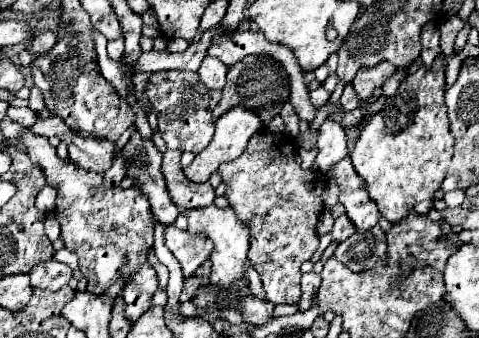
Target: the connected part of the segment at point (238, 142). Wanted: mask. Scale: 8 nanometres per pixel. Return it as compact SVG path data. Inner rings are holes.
M233 107L229 113L225 113L223 117L217 119L213 141L209 143L207 149L203 149L203 151L193 159L193 163L191 163L189 167L185 167L185 175L187 175L191 181L195 181L195 183L205 183L205 181L211 177L211 173L217 171L217 167L219 167L221 163L227 163L227 161L237 159L237 157L247 149L249 139L251 139L257 131L261 131L261 129L263 129L263 123L261 123L261 119L259 119L253 111L247 111L245 107Z

